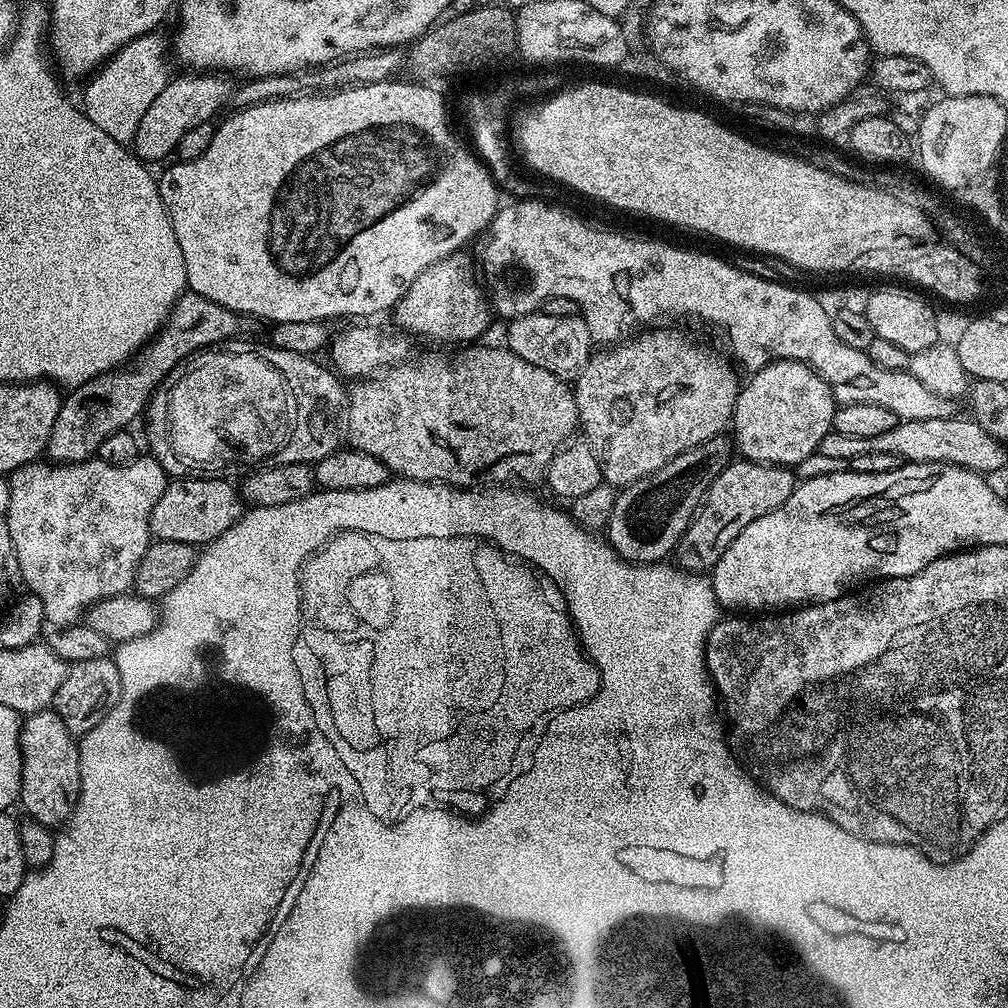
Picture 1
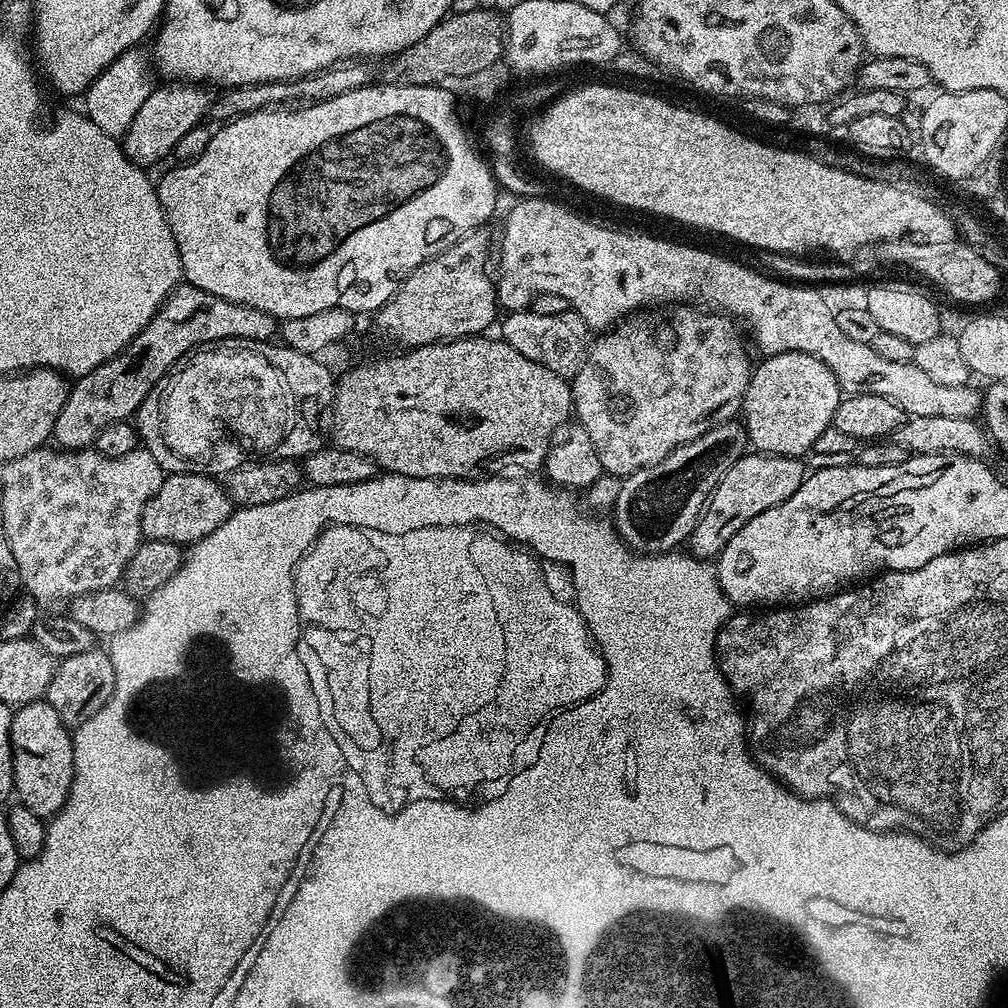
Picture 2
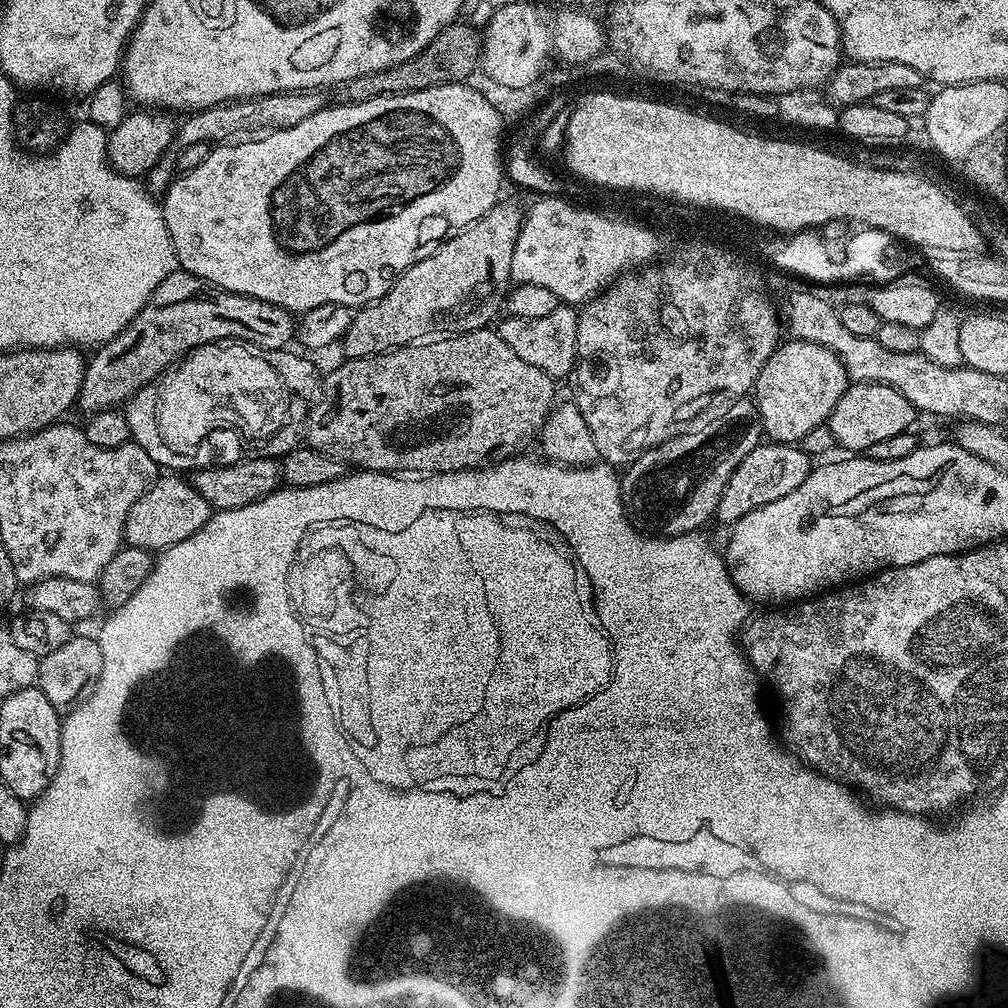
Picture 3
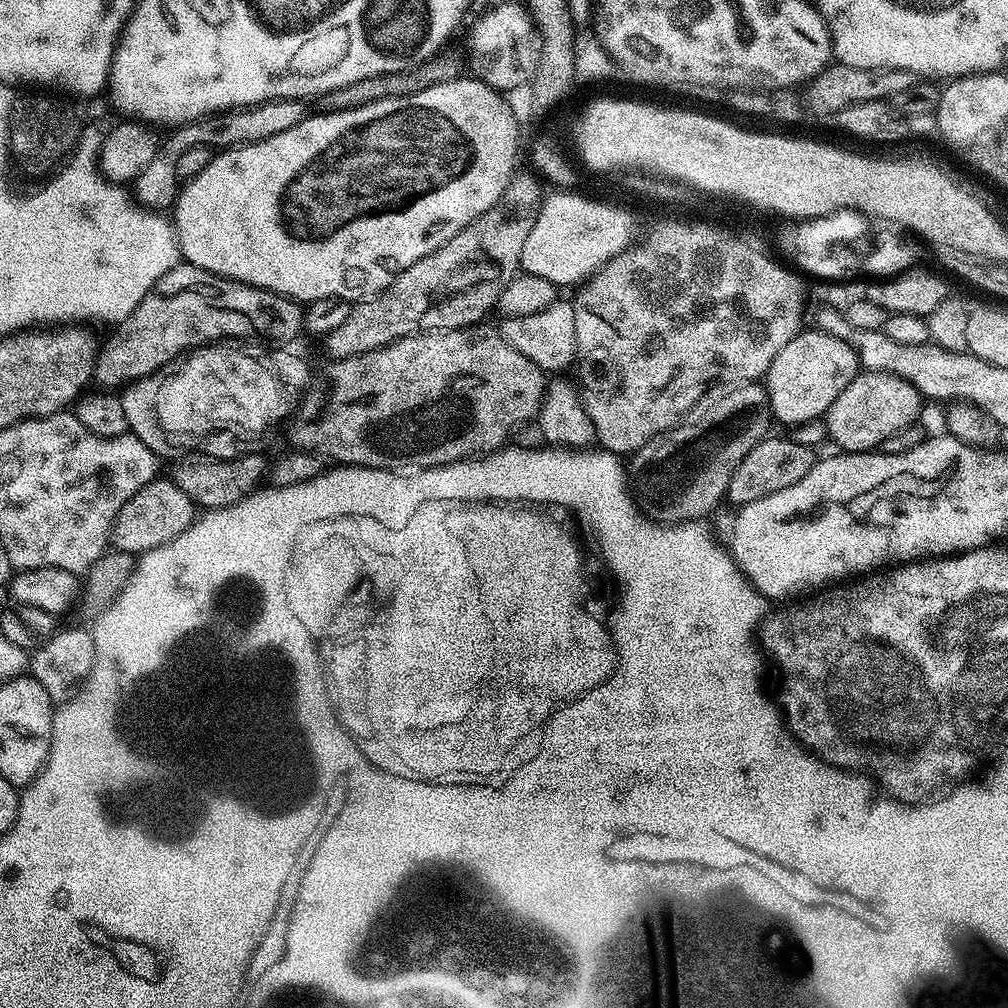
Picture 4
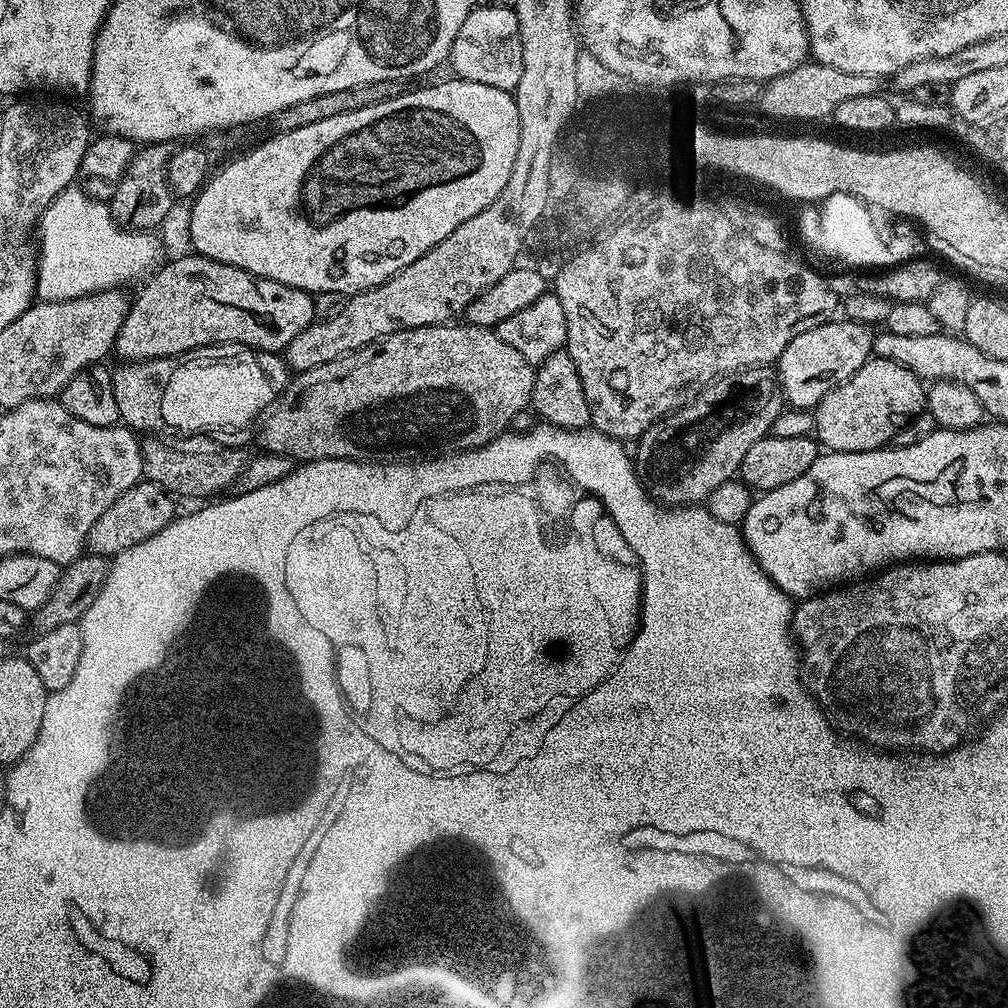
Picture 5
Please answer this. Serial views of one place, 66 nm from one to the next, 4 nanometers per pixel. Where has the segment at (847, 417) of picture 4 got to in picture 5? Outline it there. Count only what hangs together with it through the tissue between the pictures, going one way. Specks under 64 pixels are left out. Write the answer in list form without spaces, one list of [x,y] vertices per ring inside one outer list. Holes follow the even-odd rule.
[[[870,358],[850,379],[821,398],[814,409],[814,436],[830,452],[869,452],[891,445],[894,434],[925,408],[925,381],[893,360]]]

